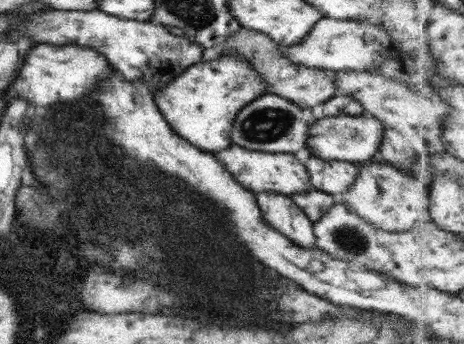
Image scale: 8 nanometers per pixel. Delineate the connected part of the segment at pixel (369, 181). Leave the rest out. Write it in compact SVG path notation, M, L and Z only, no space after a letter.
M382 162L379 165L367 165L365 163L363 167L358 167L358 174L355 176L353 183L336 200L345 204L361 219L369 222L371 226L386 232L405 232L418 222L431 221L429 219L430 201L424 200L425 197L432 195L431 183L427 179L419 181L419 179L409 177L408 171L403 175L403 173L399 173L399 168L399 166L388 165Z

